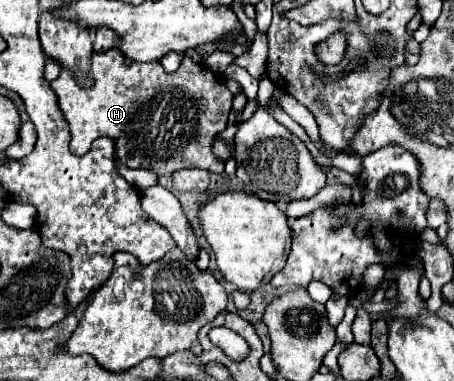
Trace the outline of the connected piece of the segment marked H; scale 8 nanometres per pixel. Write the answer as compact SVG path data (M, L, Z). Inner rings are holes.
M111 48L103 54L93 54L93 66L91 66L95 84L93 88L79 88L77 80L71 76L67 68L61 70L61 74L51 82L51 88L57 94L59 108L69 124L71 132L71 148L75 156L85 156L99 136L107 136L115 140L115 158L121 160L127 168L141 168L145 160L157 162L157 176L173 174L181 168L207 168L209 172L221 174L223 162L215 158L211 152L213 138L225 130L233 94L227 90L223 78L219 80L213 72L209 72L203 64L193 62L189 56L185 56L179 70L173 74L167 74L161 66L161 62L147 62L147 64L125 64L123 54L117 48Z

